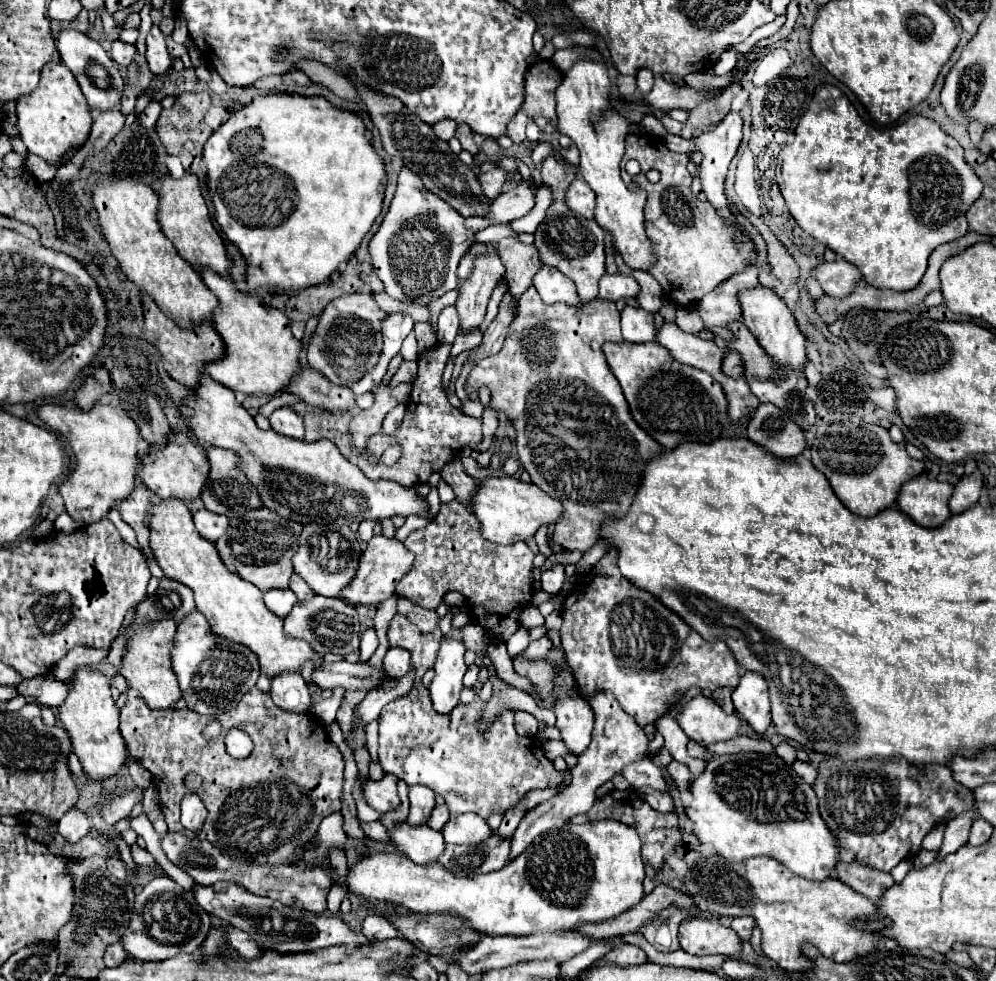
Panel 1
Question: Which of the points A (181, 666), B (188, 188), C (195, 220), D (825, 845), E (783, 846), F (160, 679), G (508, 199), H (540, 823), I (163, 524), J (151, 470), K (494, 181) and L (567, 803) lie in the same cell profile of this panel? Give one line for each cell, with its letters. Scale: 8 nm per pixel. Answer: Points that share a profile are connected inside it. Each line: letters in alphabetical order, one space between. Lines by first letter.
A
B C
D E
F
G
H L
I
J
K

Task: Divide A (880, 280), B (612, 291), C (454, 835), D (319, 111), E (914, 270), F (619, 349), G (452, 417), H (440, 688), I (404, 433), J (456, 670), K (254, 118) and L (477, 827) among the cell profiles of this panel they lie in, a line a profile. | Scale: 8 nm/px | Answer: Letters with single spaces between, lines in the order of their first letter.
A E
B
C L
D K
F
G I
H J

